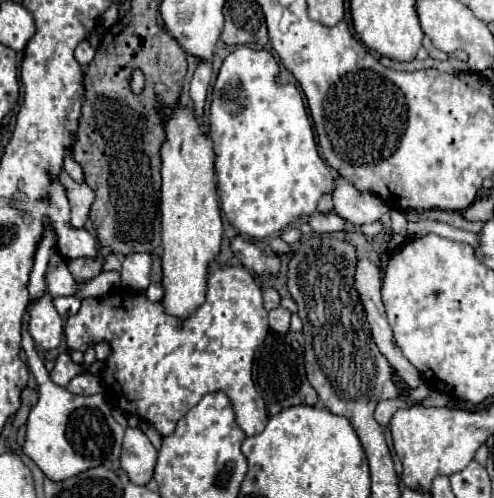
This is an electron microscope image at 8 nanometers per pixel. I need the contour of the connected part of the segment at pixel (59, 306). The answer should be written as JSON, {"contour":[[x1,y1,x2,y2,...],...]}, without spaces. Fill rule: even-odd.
{"contour":[[69,295,69,297,55,297,53,305,61,317,69,317,69,315,75,315,79,311,81,301,79,301,79,297]]}

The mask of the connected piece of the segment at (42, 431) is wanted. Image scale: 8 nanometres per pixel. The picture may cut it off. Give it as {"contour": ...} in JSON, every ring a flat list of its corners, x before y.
{"contour":[[29,309,23,313,23,351,27,355,27,363,35,381,39,385,39,401,29,413,27,421,27,435,23,443,23,455,27,455,47,479,65,481,67,477,79,475,97,465,109,467,121,455,121,443,125,427,119,425,113,415,111,407,103,393,97,395,71,395,65,387,59,387,51,381,43,361,35,351,35,343,29,335]]}

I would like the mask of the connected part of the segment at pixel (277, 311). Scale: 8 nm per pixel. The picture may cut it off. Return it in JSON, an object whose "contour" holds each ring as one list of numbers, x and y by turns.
{"contour":[[275,307,268,313,269,327,277,333,285,333,289,329,289,319,291,319,291,313,283,307]]}

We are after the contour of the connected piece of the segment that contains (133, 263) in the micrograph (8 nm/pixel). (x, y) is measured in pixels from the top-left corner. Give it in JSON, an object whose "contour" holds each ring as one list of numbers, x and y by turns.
{"contour":[[133,253,123,259,121,283,133,291,145,291,151,283,151,255]]}

